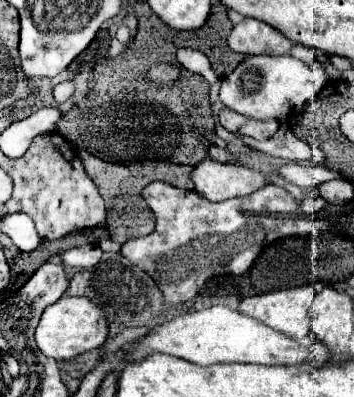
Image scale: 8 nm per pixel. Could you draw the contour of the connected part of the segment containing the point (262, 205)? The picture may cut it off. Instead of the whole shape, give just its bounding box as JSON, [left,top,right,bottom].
[122,182,296,306]

